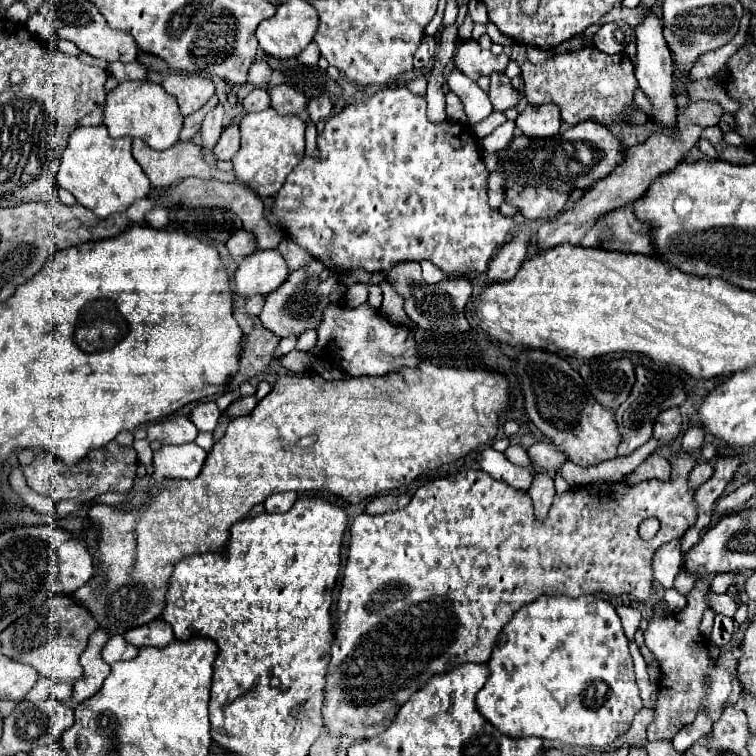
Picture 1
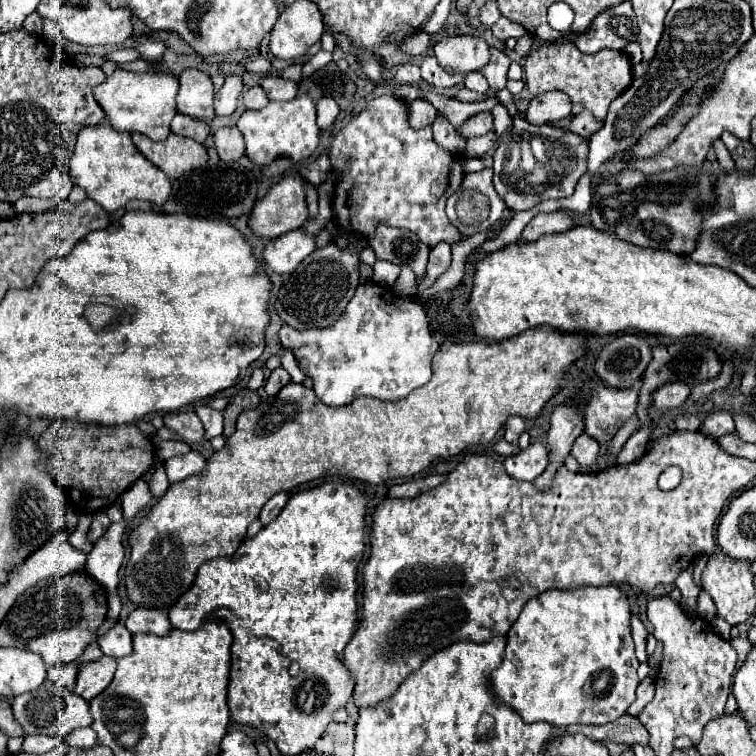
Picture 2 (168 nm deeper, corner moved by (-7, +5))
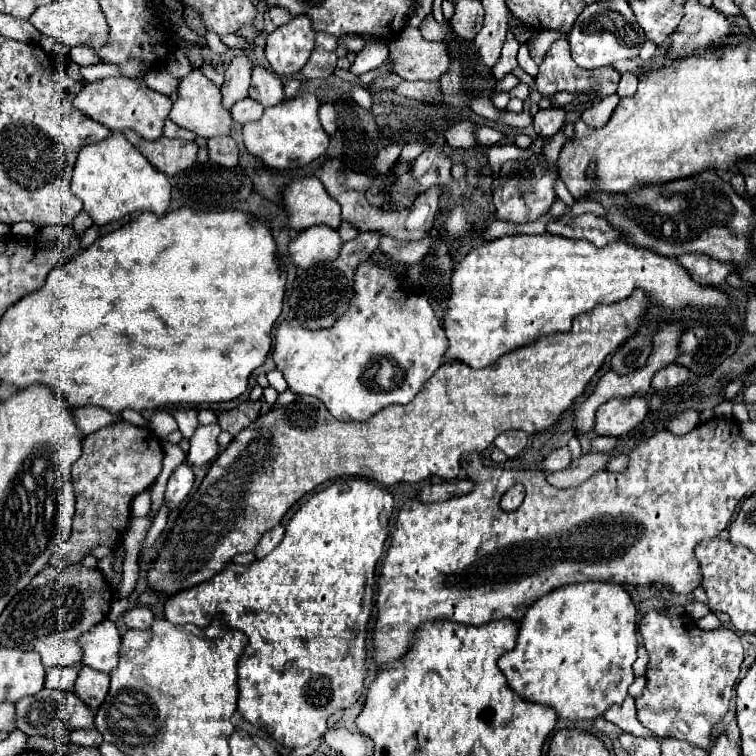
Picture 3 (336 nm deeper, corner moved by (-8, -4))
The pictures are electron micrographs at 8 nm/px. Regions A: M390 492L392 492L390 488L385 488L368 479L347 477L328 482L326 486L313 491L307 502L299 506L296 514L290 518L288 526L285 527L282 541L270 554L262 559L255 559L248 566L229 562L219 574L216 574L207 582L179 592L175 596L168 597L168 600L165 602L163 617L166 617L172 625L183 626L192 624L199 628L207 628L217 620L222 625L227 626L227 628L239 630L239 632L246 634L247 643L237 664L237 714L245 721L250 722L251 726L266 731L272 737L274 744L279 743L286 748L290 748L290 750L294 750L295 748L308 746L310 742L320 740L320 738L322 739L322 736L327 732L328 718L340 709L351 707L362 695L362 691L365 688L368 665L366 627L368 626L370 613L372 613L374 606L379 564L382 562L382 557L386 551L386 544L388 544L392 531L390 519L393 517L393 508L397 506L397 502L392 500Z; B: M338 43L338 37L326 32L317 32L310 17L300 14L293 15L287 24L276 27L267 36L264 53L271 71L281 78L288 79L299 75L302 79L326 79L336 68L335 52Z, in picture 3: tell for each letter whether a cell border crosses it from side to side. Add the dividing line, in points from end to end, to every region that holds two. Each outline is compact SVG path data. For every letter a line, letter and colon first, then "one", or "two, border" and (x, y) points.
A: one
B: two, border (316, 31), (315, 45), (307, 62), (300, 69), (299, 75)

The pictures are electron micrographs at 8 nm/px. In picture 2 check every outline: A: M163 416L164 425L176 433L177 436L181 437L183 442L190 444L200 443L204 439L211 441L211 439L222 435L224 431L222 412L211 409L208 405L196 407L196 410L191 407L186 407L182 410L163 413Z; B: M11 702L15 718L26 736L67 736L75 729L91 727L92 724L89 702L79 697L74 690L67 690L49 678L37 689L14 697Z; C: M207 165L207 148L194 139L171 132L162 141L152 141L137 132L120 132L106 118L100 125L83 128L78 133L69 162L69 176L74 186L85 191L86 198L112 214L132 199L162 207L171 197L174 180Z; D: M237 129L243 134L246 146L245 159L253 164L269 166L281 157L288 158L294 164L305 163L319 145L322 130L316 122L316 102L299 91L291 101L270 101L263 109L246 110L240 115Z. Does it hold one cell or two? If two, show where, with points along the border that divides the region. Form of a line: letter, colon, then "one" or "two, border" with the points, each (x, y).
A: two, border (196, 410), (198, 419), (202, 424), (204, 438)
B: one
C: two, border (130, 133), (134, 146), (172, 181)
D: one

